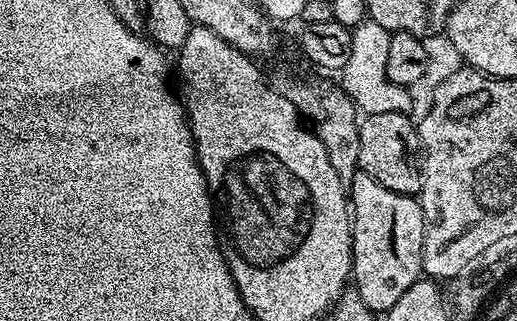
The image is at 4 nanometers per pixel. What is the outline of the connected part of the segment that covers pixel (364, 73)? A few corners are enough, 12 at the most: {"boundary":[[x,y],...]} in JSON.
{"boundary":[[370,17],[351,31],[341,86],[364,116],[408,114],[389,81],[392,32]]}

